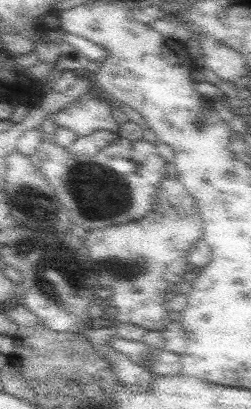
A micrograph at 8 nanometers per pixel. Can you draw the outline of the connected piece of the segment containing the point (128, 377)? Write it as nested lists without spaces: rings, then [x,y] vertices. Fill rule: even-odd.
[[[109,341],[101,349],[104,350],[104,356],[110,358],[110,362],[121,380],[121,384],[127,386],[132,392],[140,392],[150,388],[153,380],[153,372],[150,367],[136,364],[129,356],[118,352]]]

